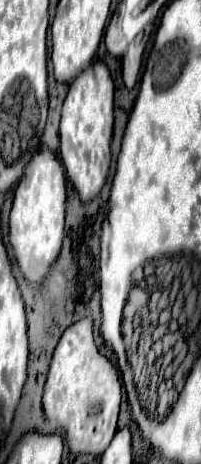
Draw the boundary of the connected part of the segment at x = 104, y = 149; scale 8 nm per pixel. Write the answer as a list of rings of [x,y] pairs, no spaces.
[[[95,61],[69,83],[67,97],[61,107],[61,129],[59,129],[59,155],[65,167],[69,181],[83,201],[93,199],[105,185],[111,161],[111,143],[113,135],[113,81],[109,69],[103,61]]]

